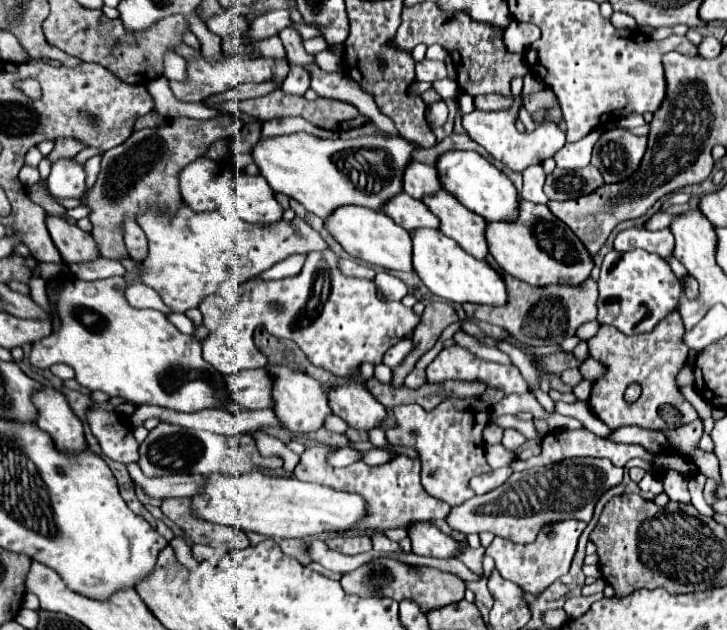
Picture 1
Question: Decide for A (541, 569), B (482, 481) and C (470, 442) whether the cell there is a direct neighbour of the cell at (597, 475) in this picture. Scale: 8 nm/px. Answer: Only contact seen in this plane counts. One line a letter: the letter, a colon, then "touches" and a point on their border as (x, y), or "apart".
A: touches (540, 530)
B: touches (495, 487)
C: touches (464, 502)

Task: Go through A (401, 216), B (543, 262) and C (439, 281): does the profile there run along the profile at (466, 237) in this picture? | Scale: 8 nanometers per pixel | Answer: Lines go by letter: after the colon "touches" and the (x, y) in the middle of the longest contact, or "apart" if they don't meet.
A: touches (431, 212)
B: touches (486, 239)
C: touches (460, 245)

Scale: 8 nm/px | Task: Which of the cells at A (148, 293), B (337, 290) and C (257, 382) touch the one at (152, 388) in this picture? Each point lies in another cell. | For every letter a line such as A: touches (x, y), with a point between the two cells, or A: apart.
A: touches (137, 307)
B: touches (208, 362)
C: touches (227, 386)

